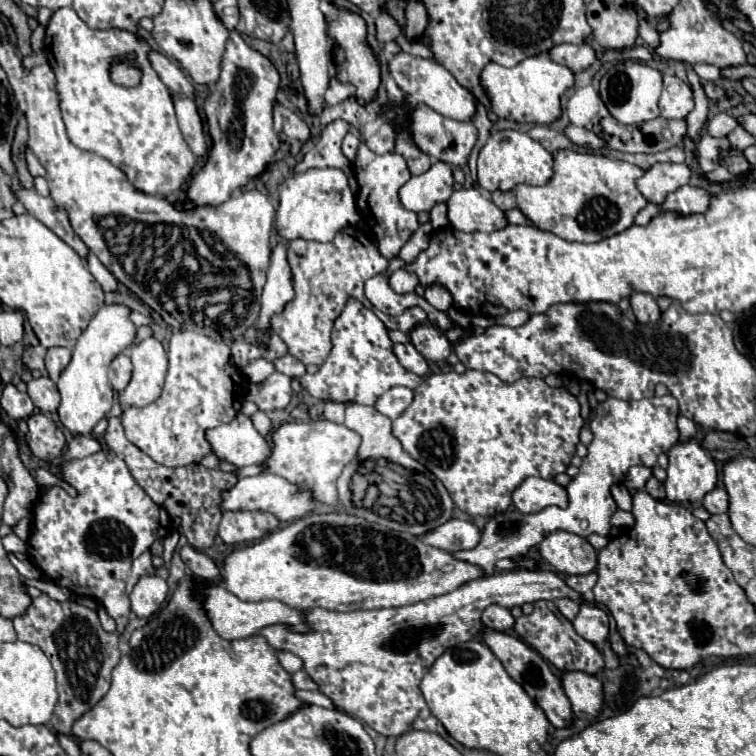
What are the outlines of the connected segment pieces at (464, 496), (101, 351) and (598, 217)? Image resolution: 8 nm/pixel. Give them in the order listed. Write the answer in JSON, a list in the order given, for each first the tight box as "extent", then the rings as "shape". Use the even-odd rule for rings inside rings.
[{"extent":[392,369,586,517],"shape":[[[466,369],[466,373],[430,373],[414,389],[412,405],[392,421],[392,433],[402,441],[402,447],[424,467],[428,467],[448,489],[456,507],[472,517],[492,517],[506,511],[512,503],[512,491],[528,477],[540,475],[554,479],[570,465],[580,429],[586,421],[580,415],[578,399],[564,387],[550,387],[544,379],[522,377],[514,383],[500,381],[494,373]]]},{"extent":[58,305,136,435],"shape":[[[104,305],[86,331],[78,337],[78,343],[72,353],[72,361],[62,371],[58,379],[58,391],[60,391],[60,407],[58,407],[58,419],[60,423],[74,435],[90,435],[94,425],[106,417],[106,413],[112,407],[114,401],[114,389],[108,383],[106,371],[110,361],[122,353],[136,337],[136,327],[128,319],[130,309],[124,305]]]},{"extent":[514,149,646,243],"shape":[[[562,149],[554,154],[554,177],[544,187],[516,185],[514,193],[518,209],[538,229],[550,231],[564,241],[596,243],[628,229],[636,213],[646,205],[646,199],[634,185],[642,173],[636,165],[610,159],[609,155]]]}]

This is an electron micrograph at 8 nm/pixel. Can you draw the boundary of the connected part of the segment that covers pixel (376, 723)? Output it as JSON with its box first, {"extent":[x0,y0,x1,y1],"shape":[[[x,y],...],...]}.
{"extent":[256,569,580,737],"shape":[[[518,569],[468,581],[426,603],[420,601],[404,607],[350,613],[310,609],[304,613],[308,627],[304,633],[276,623],[260,629],[256,635],[262,635],[276,651],[290,651],[300,657],[304,663],[302,671],[316,681],[320,691],[330,697],[338,709],[368,723],[380,735],[398,737],[412,729],[416,717],[424,713],[426,719],[430,715],[418,687],[420,679],[446,649],[470,641],[480,633],[480,615],[488,605],[496,603],[512,609],[540,599],[554,601],[560,597],[580,601],[580,595],[556,573]]]}

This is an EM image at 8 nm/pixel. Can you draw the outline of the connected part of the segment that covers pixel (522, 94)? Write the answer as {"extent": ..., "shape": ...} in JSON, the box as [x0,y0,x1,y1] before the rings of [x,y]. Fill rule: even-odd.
{"extent":[480,55,574,123],"shape":[[[534,55],[520,61],[514,67],[502,67],[498,63],[488,63],[480,73],[480,83],[486,89],[492,113],[500,119],[510,119],[516,123],[552,123],[560,117],[560,97],[574,85],[574,73],[550,61],[546,55]]]}

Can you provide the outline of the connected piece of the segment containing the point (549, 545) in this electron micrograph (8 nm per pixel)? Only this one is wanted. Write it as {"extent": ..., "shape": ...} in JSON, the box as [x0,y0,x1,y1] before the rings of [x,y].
{"extent":[538,531,596,575],"shape":[[[554,531],[538,545],[540,555],[564,575],[582,575],[596,569],[596,551],[580,535]]]}

